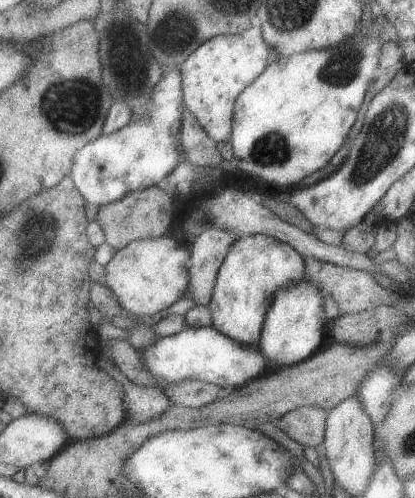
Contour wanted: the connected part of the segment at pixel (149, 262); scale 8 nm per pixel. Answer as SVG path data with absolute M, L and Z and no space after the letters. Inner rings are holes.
M169 235L134 241L118 250L105 266L106 283L126 311L135 316L156 315L188 296L191 256L176 237Z

